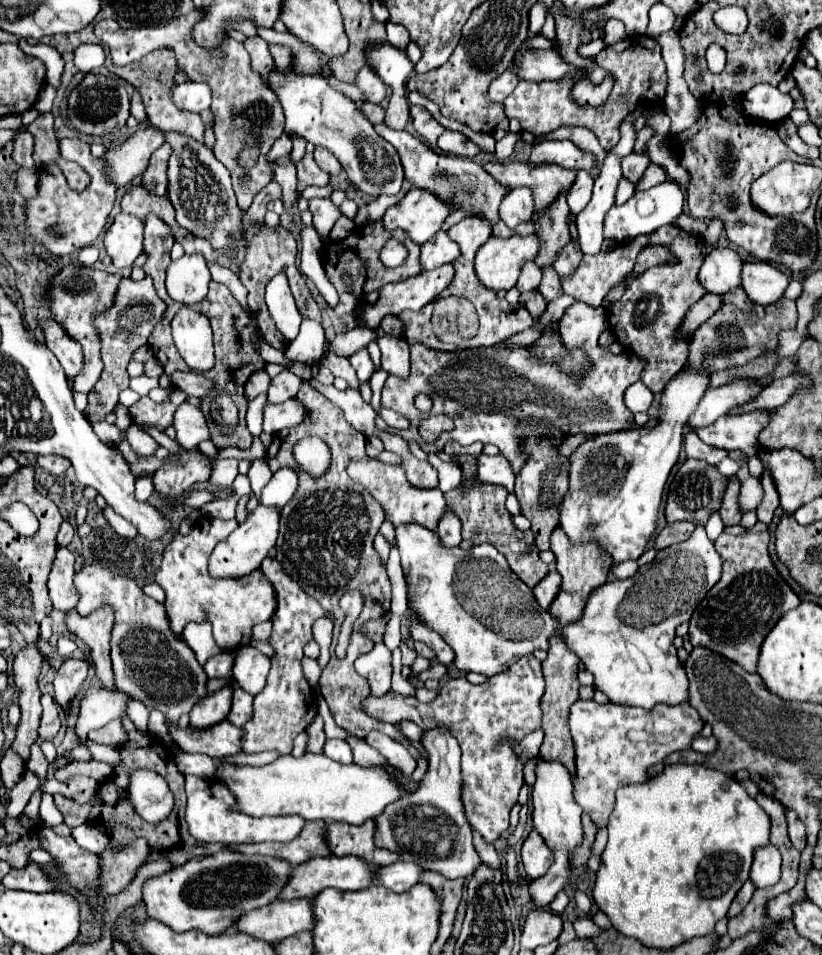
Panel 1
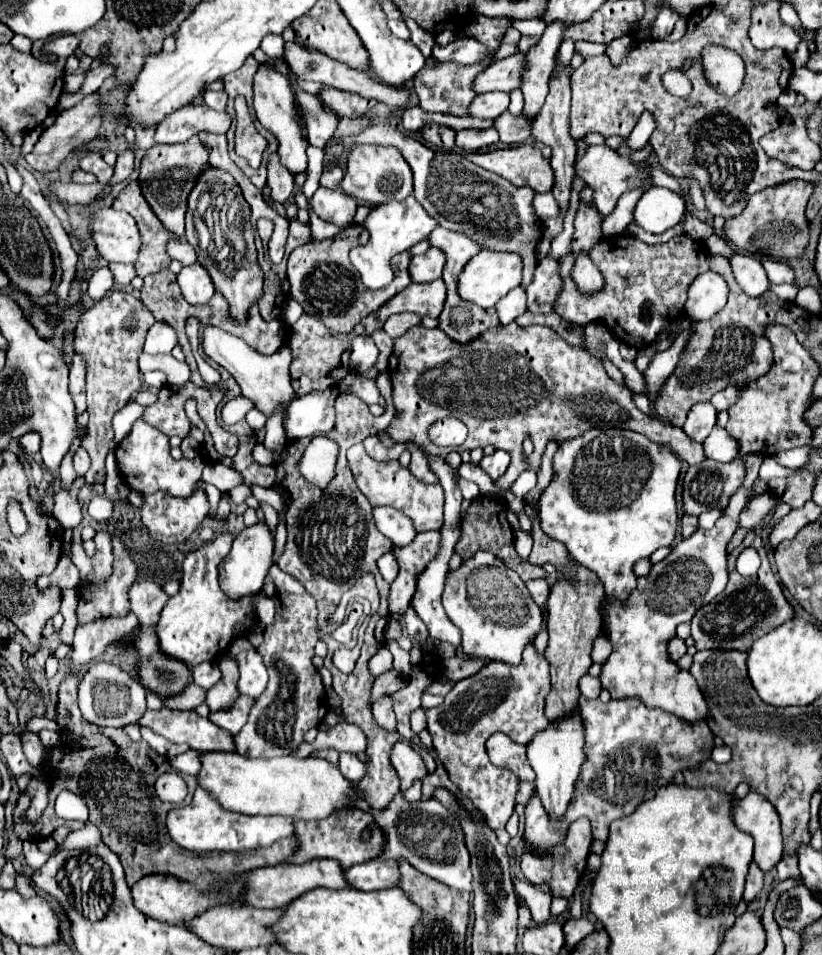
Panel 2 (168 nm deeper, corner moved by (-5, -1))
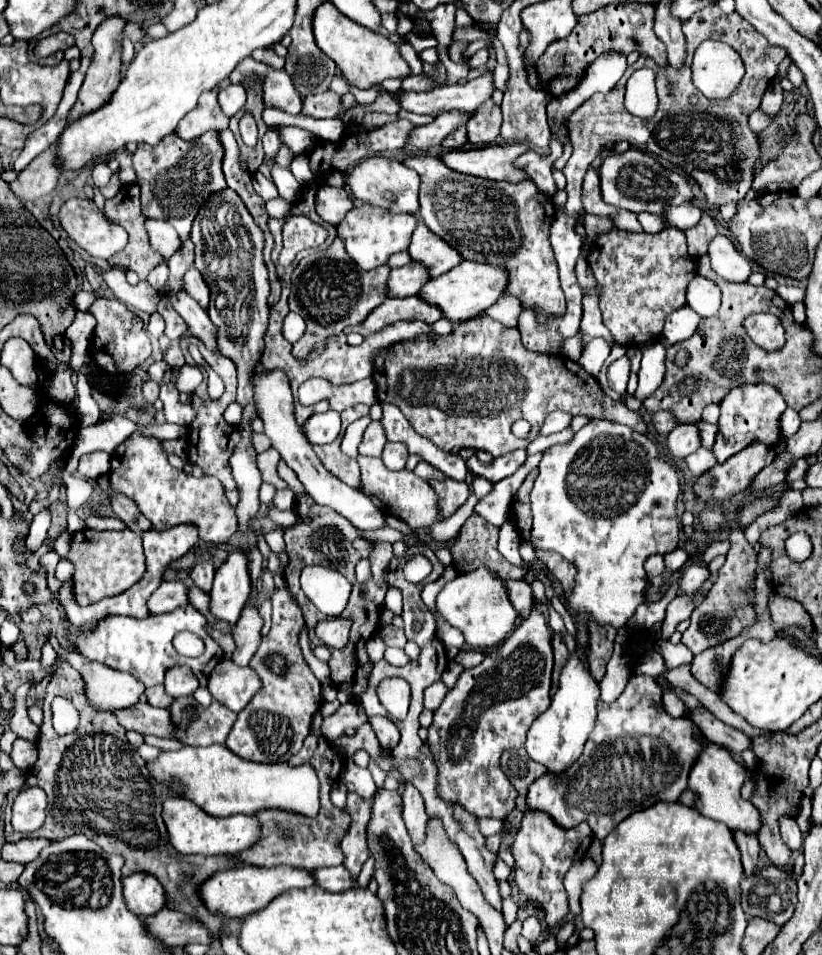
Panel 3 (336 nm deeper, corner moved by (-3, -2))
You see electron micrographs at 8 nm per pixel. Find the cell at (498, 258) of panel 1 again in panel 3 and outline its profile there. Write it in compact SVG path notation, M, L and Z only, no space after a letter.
M462 261L452 271L430 279L422 289L420 297L424 297L428 303L442 309L446 319L458 321L466 317L474 317L478 313L484 313L490 305L494 305L508 287L508 271L504 267L492 267L488 263L474 263L474 261Z

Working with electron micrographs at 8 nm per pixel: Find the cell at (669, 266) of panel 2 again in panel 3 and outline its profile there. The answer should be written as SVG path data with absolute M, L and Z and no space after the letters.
M612 229L600 235L588 255L596 279L602 283L600 311L616 343L634 341L634 335L660 335L666 315L686 305L686 285L696 271L682 231L666 229L656 235Z

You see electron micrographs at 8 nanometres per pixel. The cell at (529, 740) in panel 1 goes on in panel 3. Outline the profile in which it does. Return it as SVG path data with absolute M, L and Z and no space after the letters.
M506 749L500 757L500 767L516 791L522 795L526 795L528 785L534 783L534 779L538 779L542 773L546 775L546 767L534 763L524 749Z

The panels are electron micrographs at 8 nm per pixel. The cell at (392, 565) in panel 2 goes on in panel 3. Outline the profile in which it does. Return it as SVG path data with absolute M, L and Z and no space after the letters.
M390 587L386 593L386 601L384 607L390 607L392 611L396 611L398 615L402 613L402 593L398 591L398 587Z

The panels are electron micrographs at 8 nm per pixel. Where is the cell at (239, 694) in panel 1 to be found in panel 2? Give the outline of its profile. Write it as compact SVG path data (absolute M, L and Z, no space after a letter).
M238 696L232 704L232 708L228 710L218 710L218 712L210 712L208 718L210 722L216 722L216 726L228 730L232 736L238 734L244 726L244 722L248 720L248 710L252 708L252 698L244 698L244 696Z

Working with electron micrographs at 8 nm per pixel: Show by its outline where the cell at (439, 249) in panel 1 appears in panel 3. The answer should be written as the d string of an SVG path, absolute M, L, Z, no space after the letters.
M412 261L408 265L396 267L390 271L388 279L388 297L410 297L418 295L424 283L430 281L430 273L426 273L424 263Z

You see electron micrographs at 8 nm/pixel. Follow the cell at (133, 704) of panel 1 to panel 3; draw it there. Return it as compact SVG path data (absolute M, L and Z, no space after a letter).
M144 737L144 741L148 745L154 745L154 747L160 747L162 751L176 751L176 749L182 749L184 745L180 741L174 741L174 739L158 739L158 737Z

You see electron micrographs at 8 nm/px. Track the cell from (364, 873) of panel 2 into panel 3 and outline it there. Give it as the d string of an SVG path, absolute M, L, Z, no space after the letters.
M344 865L318 869L318 871L314 871L314 875L316 875L316 885L320 885L322 889L328 889L332 893L348 891L348 889L352 889L356 885L354 877L350 875L350 871L346 871Z

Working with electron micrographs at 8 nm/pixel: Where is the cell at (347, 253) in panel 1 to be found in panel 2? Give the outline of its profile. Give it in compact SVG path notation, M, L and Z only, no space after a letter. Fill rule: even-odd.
M352 224L346 230L342 230L340 234L332 236L328 240L322 240L322 242L310 242L306 246L300 246L288 256L288 280L292 284L290 298L294 298L304 308L304 314L318 318L332 332L352 332L352 328L362 318L366 318L368 314L378 310L384 302L388 302L394 294L398 294L400 290L404 290L410 284L410 278L408 278L410 256L408 256L408 252L404 252L404 254L396 254L396 258L392 258L394 282L390 282L382 290L362 288L360 276L352 268L348 252L352 250L352 246L364 244L366 240L368 240L368 232L364 230L364 226ZM346 272L350 274L350 278L348 278L348 290L352 288L350 294L346 294Z

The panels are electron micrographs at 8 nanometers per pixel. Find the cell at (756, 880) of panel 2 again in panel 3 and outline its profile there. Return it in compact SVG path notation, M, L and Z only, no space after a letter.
M742 831L734 833L734 839L738 843L738 849L742 853L742 865L744 865L744 875L752 875L758 867L758 855L760 855L760 845L756 835L746 835Z

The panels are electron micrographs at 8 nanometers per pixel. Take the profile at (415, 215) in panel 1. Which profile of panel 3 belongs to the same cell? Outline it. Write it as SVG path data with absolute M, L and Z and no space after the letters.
M364 203L360 207L354 207L350 215L344 217L344 221L338 225L338 235L344 239L346 251L356 261L356 265L364 271L372 271L374 267L388 263L390 255L408 249L414 227L418 227L416 213L414 215L394 215L392 211L382 211L382 207Z

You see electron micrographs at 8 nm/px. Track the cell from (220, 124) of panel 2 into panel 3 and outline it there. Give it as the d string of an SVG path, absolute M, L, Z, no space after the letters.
M206 91L200 95L198 105L194 107L194 111L190 111L182 123L178 123L176 127L176 135L190 141L196 139L198 135L204 135L206 131L220 131L220 129L228 129L230 119L220 111L218 101L216 101L216 91Z

